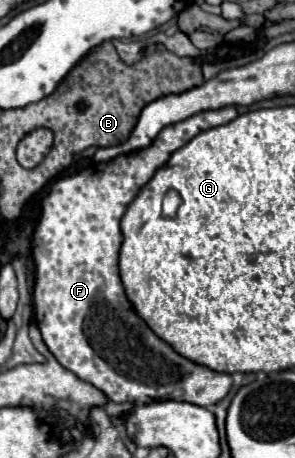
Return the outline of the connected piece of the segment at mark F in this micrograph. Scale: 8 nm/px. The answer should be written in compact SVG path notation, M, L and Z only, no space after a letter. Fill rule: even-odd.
M227 106L221 110L199 112L187 120L177 122L175 126L167 126L159 132L151 146L143 150L135 150L129 154L121 154L109 162L92 165L73 176L57 180L49 194L41 202L41 220L35 230L35 264L37 264L37 280L33 290L33 304L37 326L41 330L43 342L57 358L57 362L73 372L83 382L99 388L111 402L149 402L149 400L167 400L177 388L185 390L185 400L189 404L197 404L203 408L215 406L223 400L231 388L231 376L213 372L207 366L199 366L183 356L179 356L167 342L157 338L151 328L133 312L129 300L125 298L125 290L119 280L117 256L121 246L121 230L119 220L125 214L129 202L135 198L141 186L145 186L157 168L161 168L169 156L185 146L193 136L203 130L229 124L235 120L237 108Z

